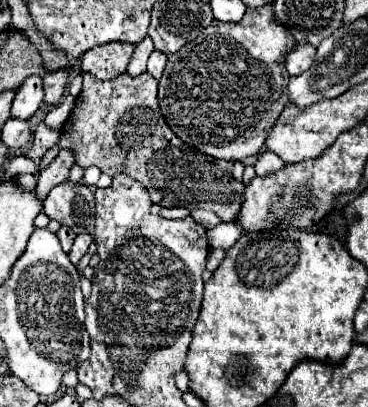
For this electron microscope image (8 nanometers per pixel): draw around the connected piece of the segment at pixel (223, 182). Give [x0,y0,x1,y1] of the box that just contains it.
[38,73,244,223]

